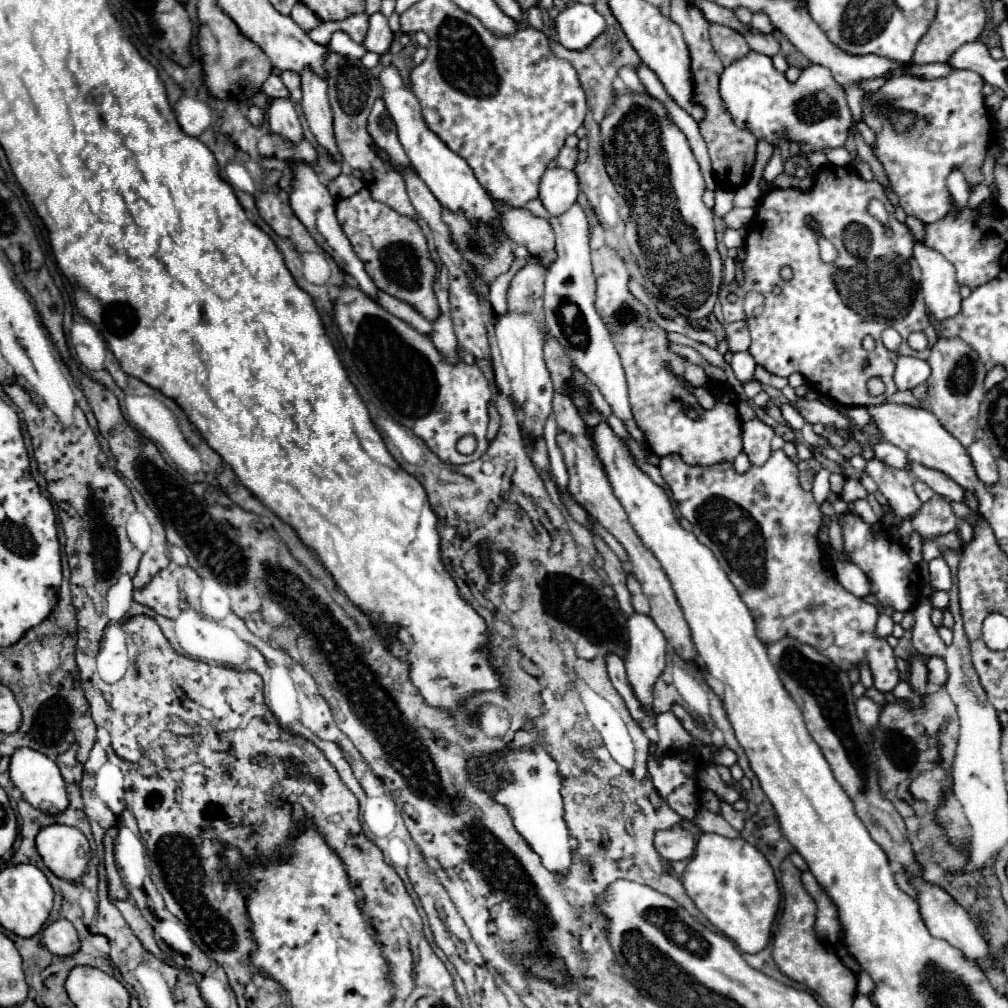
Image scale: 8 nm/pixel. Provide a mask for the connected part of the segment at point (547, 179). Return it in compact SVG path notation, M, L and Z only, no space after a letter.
M562 167L544 171L544 177L540 179L538 199L552 217L566 213L576 203L576 197L578 179L574 171L566 171Z

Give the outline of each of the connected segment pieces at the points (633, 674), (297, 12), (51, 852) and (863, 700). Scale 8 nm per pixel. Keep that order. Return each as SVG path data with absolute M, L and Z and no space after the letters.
M632 613L628 617L628 629L630 629L630 653L626 655L626 671L628 671L628 681L642 703L642 707L652 709L652 687L660 673L664 671L664 657L666 657L666 639L662 631L656 627L650 615L644 613Z
M296 3L290 17L304 29L304 31L312 31L314 27L318 27L322 21L316 17L316 13L312 13L304 3Z
M50 825L36 837L44 865L68 883L80 883L90 861L90 843L84 833L68 825Z
M862 695L860 699L856 699L856 713L858 713L858 719L866 725L866 729L872 731L880 717L880 705L876 705L870 697Z

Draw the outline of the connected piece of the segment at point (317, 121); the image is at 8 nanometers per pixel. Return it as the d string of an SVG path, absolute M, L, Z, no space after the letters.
M302 69L300 77L302 77L302 93L304 93L302 107L308 125L314 137L318 139L318 143L324 145L324 149L328 149L334 159L340 159L336 139L332 133L332 109L328 103L326 81L320 75L312 73L312 69Z

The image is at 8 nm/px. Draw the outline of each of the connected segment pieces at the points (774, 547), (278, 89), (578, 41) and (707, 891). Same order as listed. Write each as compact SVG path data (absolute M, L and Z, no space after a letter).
M784 451L772 453L766 465L752 465L752 469L744 475L736 473L732 463L690 467L678 455L662 457L660 471L666 483L672 487L672 497L678 503L682 517L692 523L692 533L712 549L720 567L726 571L728 579L734 583L742 601L750 609L756 623L756 635L762 643L770 645L790 635L816 647L842 671L848 671L852 665L866 661L872 669L874 687L878 691L892 691L898 685L900 679L892 647L886 643L886 639L872 635L878 619L878 609L848 593L836 581L832 569L824 565L822 547L816 541L816 533L822 525L820 507L814 503L812 493L800 487L798 467L784 455Z
M270 75L264 85L262 85L262 93L268 97L268 99L276 99L276 97L290 97L288 89L284 87L284 83L280 81L278 75Z
M568 5L556 17L556 37L566 49L584 49L604 31L604 19L592 5Z
M702 833L694 857L688 861L684 873L682 873L682 885L698 911L728 939L732 939L742 953L758 953L762 951L770 941L770 931L780 907L780 889L774 877L774 869L768 863L768 859L748 841L744 839L728 839L718 833Z

